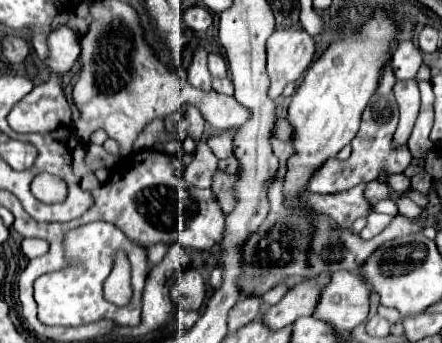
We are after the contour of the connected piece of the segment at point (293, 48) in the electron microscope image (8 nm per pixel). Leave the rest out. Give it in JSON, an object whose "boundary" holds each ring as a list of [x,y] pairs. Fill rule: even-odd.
{"boundary":[[[303,29],[275,31],[266,43],[267,72],[271,79],[268,95],[281,95],[287,83],[299,81],[313,61],[315,41]]]}

